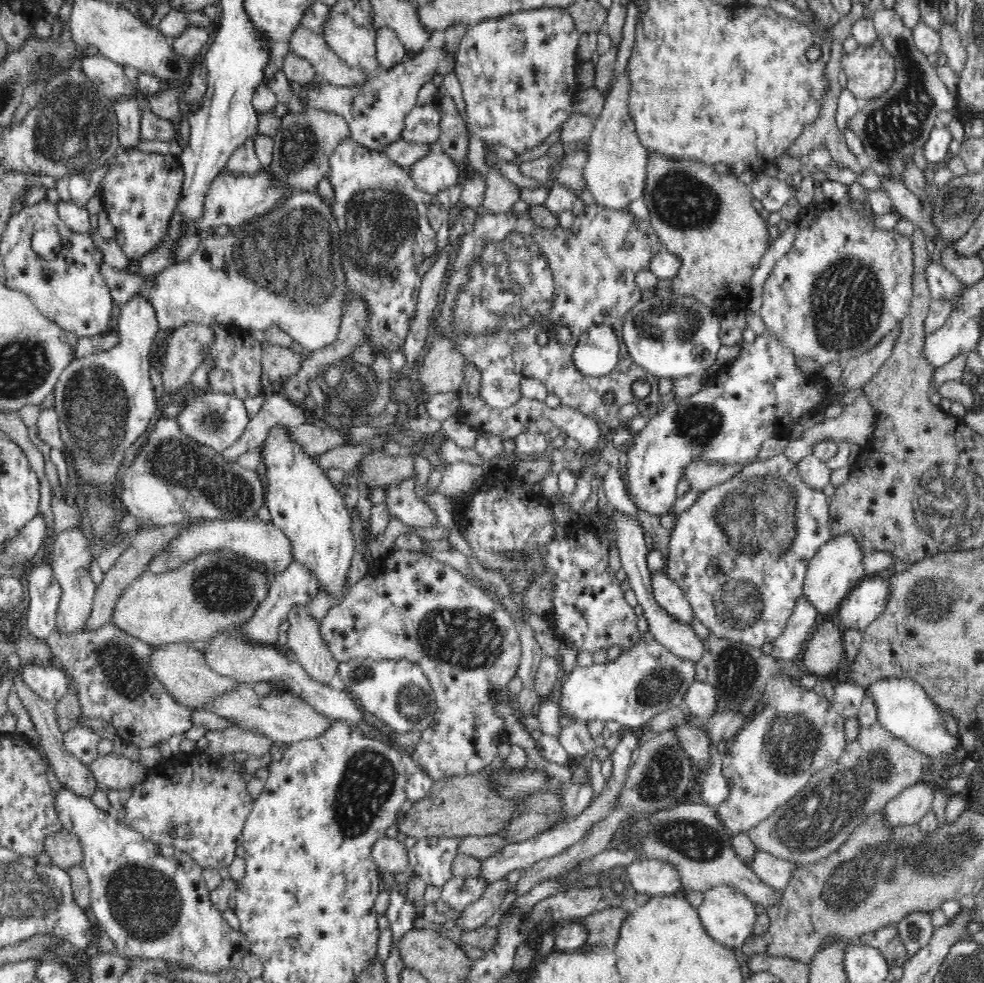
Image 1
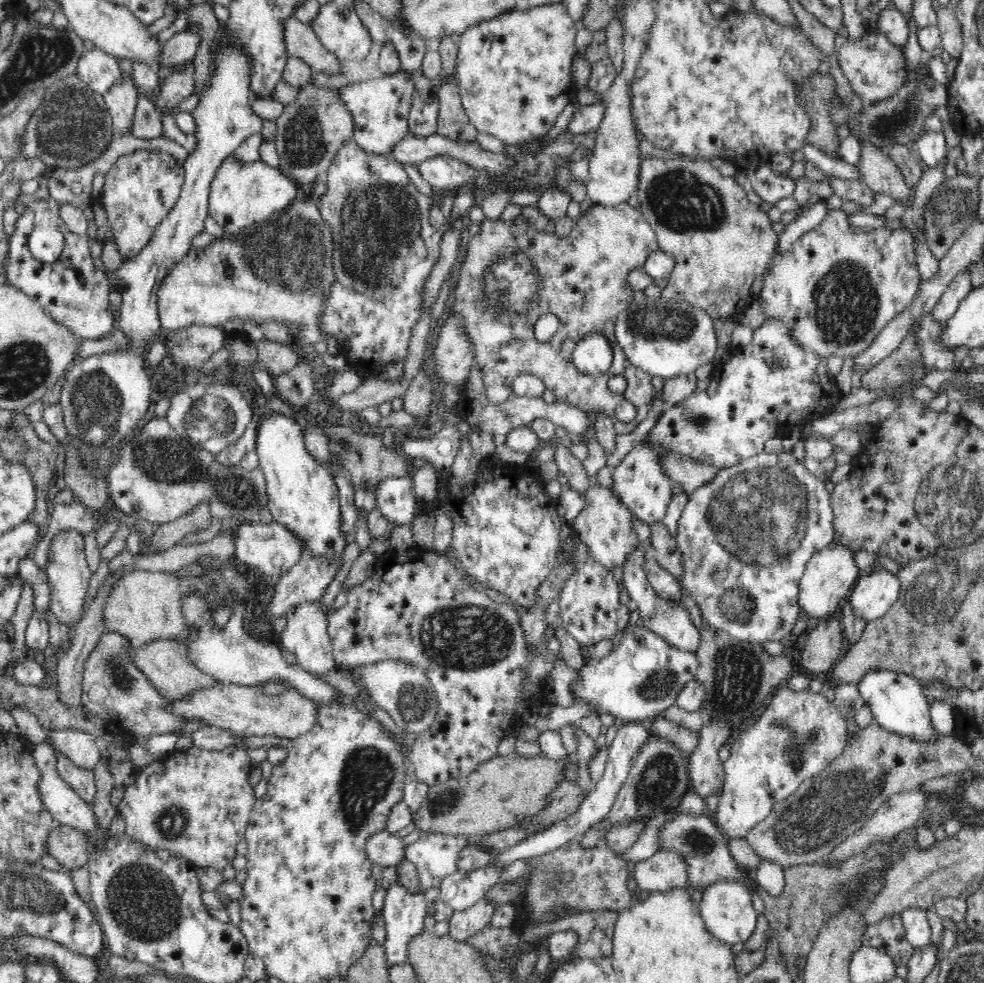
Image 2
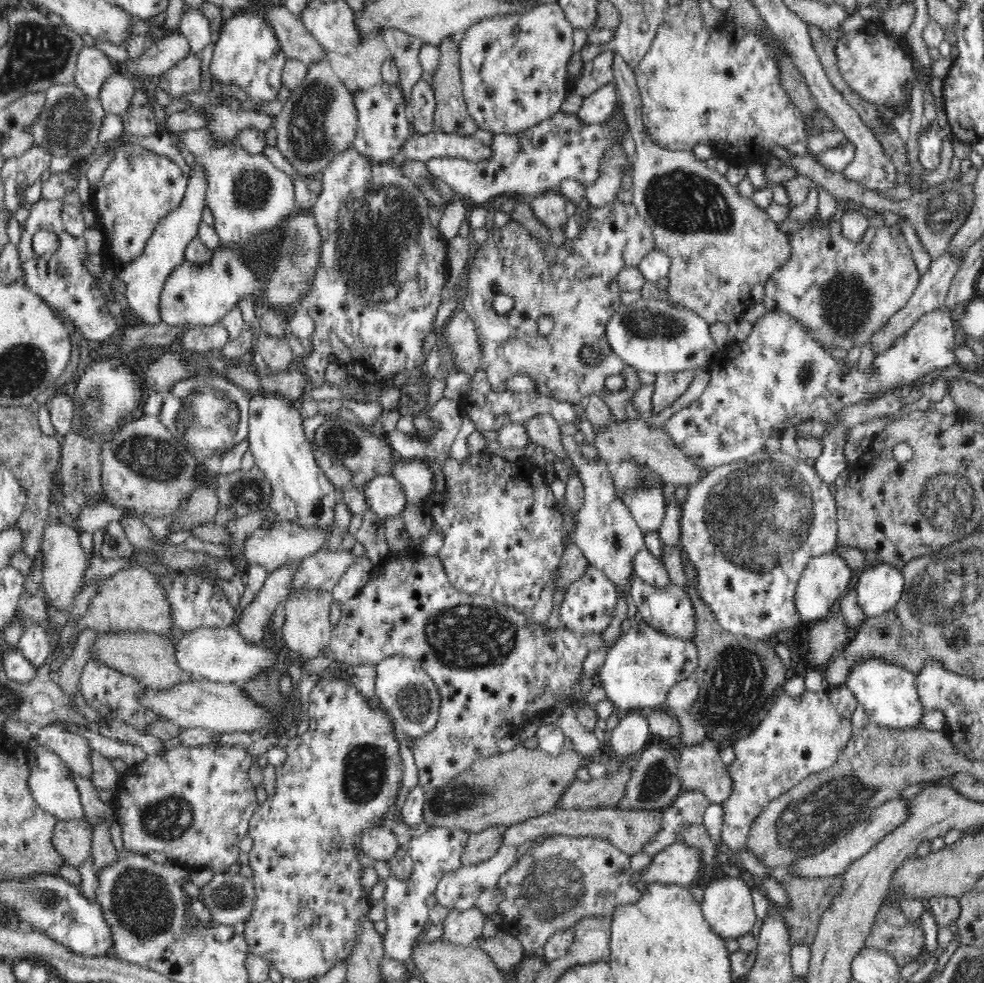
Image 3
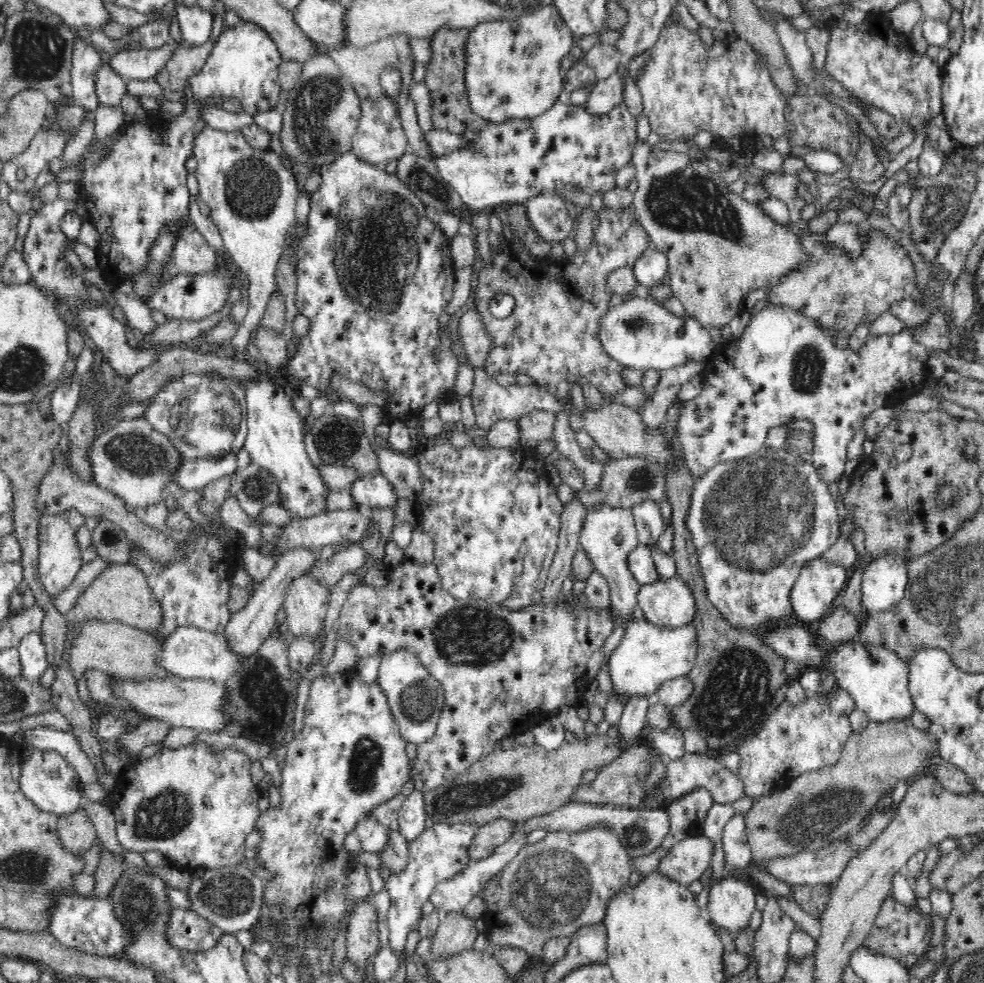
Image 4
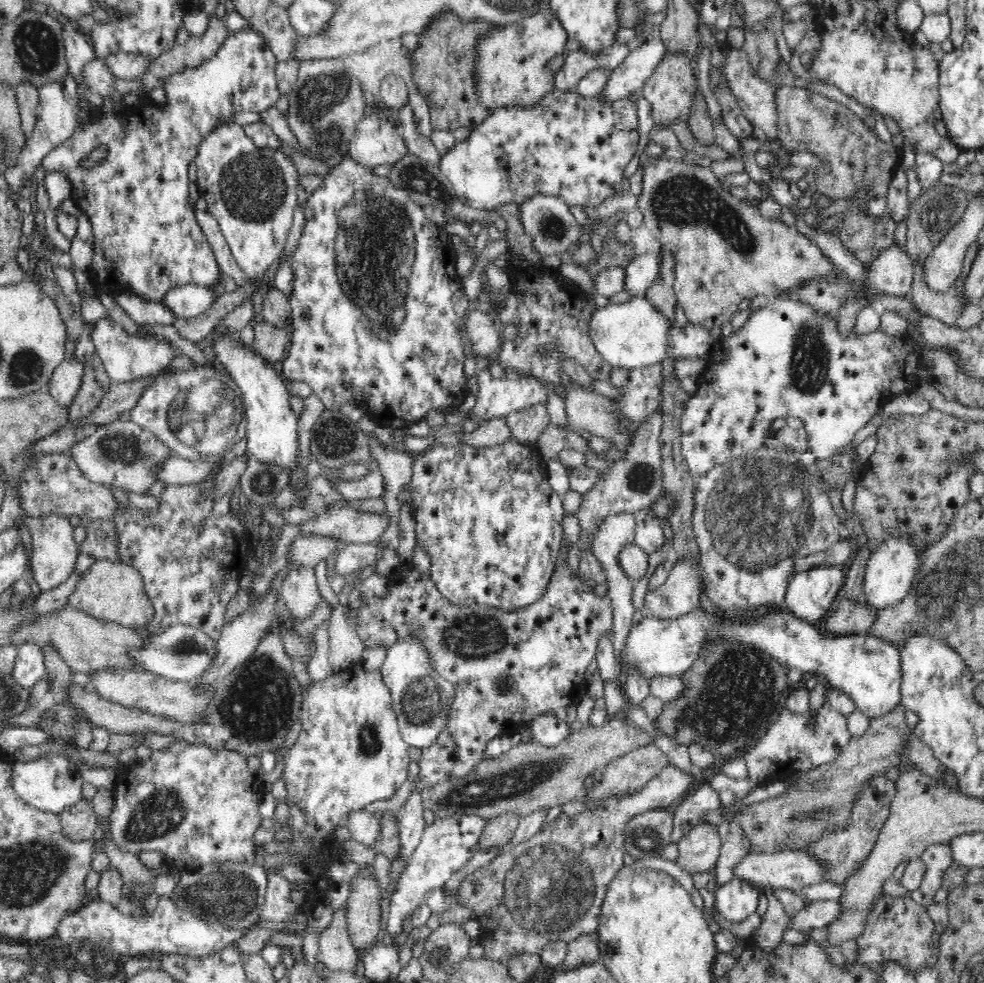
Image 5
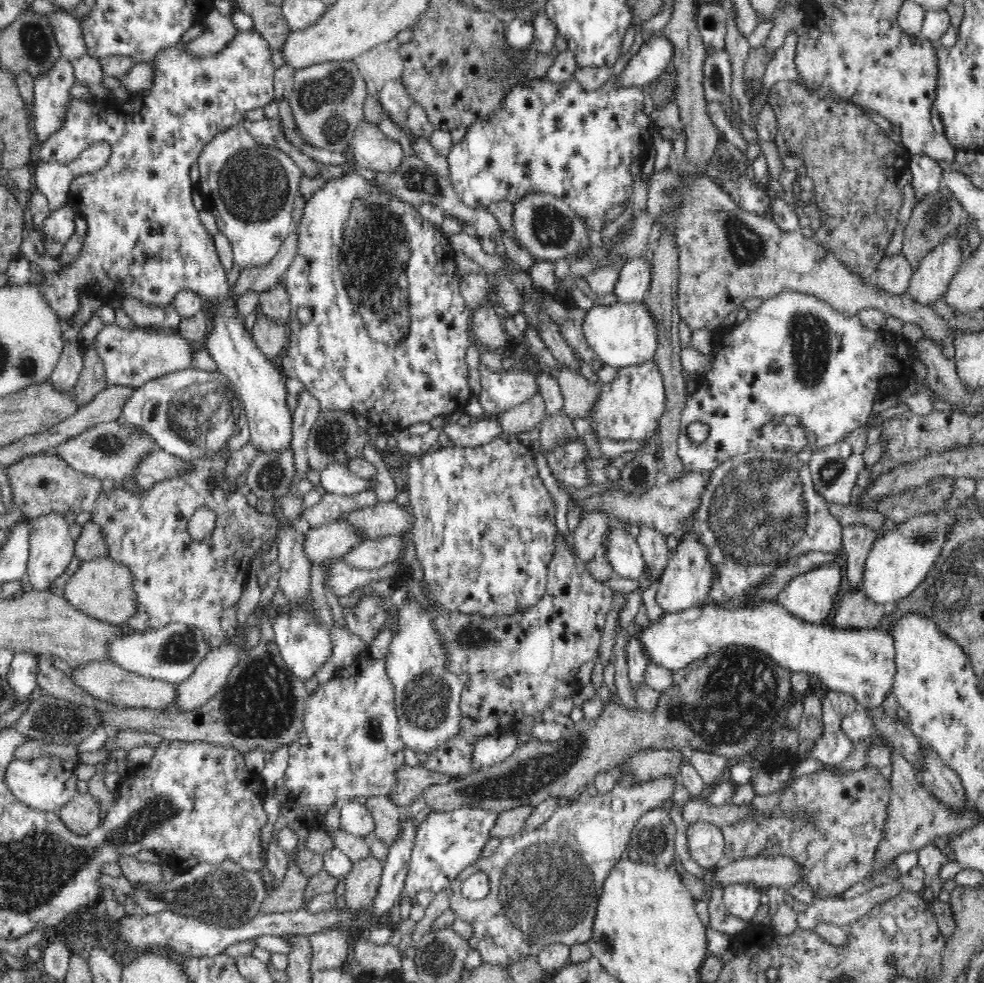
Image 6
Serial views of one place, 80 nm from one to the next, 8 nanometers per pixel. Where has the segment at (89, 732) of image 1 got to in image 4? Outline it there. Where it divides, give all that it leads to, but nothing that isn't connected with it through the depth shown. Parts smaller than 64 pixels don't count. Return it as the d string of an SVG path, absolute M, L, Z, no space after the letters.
M49 725L35 729L22 729L25 733L24 746L30 744L40 750L55 751L71 763L72 768L84 785L98 783L95 764L88 758L78 737L69 731L55 730Z

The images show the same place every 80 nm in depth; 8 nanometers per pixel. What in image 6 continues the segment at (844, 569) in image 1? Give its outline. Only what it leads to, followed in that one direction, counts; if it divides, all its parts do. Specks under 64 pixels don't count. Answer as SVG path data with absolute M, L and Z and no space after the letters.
M816 567L789 580L778 593L776 600L802 621L822 624L834 608L840 580L840 568Z

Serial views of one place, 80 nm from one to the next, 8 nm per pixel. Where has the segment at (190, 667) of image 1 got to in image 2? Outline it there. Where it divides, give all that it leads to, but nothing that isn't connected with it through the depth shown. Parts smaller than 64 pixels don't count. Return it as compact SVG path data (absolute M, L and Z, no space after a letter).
M160 638L142 644L134 644L134 642L131 642L131 648L127 651L126 655L128 655L130 661L148 677L148 681L156 687L160 695L168 700L180 699L193 689L214 686L214 684L220 683L214 679L214 677L200 672L200 669L196 669L195 666L189 664L189 662L185 660L185 654L186 647L180 639L172 641Z

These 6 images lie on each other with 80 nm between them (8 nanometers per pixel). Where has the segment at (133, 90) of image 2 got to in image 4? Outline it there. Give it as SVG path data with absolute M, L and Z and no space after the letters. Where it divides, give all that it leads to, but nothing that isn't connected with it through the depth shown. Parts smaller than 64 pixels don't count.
M107 59L96 70L94 86L99 102L108 106L120 106L121 98L126 95L126 80L114 72Z

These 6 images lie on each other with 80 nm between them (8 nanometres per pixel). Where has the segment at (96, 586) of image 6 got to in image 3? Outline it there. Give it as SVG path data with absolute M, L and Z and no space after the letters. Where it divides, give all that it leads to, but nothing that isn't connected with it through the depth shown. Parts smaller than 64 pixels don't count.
M144 566L130 567L118 570L114 576L104 579L94 598L90 600L90 606L86 614L76 622L76 630L72 632L72 638L67 648L60 656L50 663L50 674L57 676L60 666L66 662L66 658L72 654L77 635L84 629L96 631L124 631L134 630L168 636L169 627L172 626L172 607L164 597L164 590L156 584L156 575L151 574Z

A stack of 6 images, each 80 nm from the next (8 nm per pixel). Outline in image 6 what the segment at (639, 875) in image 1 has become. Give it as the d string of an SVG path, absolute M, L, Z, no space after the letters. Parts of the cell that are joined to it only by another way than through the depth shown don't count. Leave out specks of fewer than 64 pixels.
M709 821L693 822L686 831L686 840L690 857L700 867L713 871L724 861L721 827Z

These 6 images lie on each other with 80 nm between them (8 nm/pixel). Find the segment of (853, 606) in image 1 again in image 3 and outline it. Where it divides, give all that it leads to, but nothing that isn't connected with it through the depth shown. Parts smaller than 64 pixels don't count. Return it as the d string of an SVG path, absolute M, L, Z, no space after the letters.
M889 563L863 570L855 577L857 601L867 618L892 610L902 598L905 578L901 568Z

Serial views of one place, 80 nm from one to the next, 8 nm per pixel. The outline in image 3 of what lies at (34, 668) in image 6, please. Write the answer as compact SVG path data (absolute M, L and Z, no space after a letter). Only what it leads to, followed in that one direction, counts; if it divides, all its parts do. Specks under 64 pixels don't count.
M32 623L24 629L16 649L30 665L34 665L36 670L41 670L43 664L48 662L47 656L51 654L50 635L43 626Z

